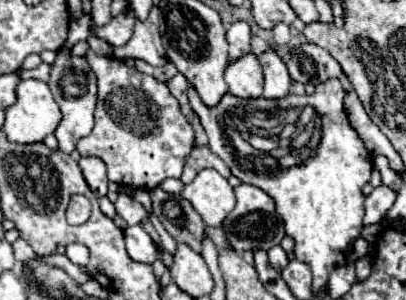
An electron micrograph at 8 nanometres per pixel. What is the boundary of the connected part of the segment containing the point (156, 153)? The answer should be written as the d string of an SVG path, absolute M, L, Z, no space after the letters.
M88 50L84 58L98 80L98 102L96 102L96 112L94 112L96 124L92 132L80 138L80 142L76 144L76 150L80 152L80 156L100 158L108 168L110 182L138 188L138 190L154 190L164 178L180 178L184 162L194 148L194 130L188 118L182 114L178 100L170 94L168 86L156 80L154 76L146 76L134 70L124 60L114 58L114 56L100 56Z

